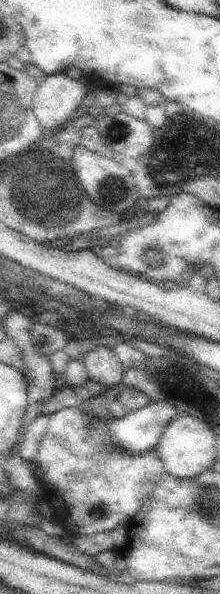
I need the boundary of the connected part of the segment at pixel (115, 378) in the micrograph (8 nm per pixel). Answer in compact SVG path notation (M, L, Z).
M98 346L82 363L90 380L102 384L105 389L123 385L124 369L113 348Z

